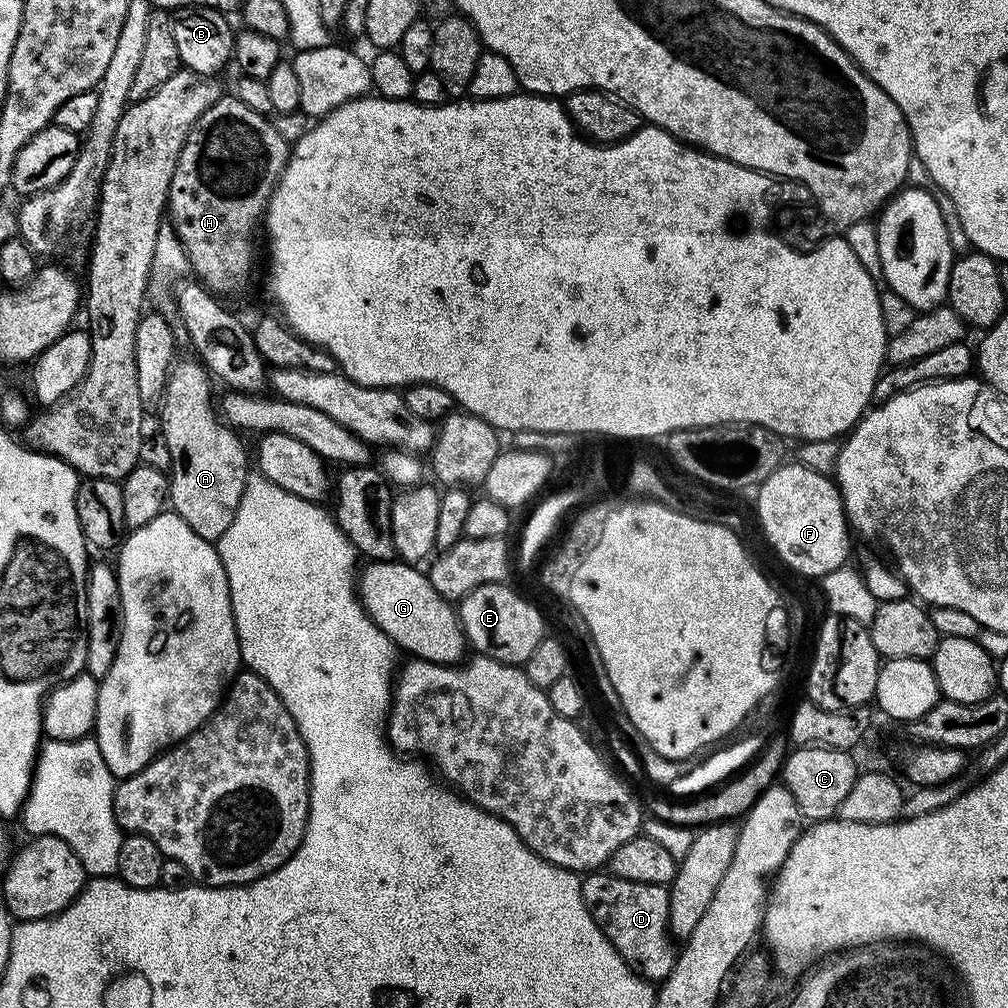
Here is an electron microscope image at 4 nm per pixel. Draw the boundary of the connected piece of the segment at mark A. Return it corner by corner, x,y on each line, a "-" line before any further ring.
177,359
168,371
168,384
158,404
158,432
164,436
170,450
172,467
168,495
171,511
180,516
198,538
219,542
222,534
230,530
230,522
234,522
234,514
238,514
242,494
248,485
250,452
240,441
241,433
225,424
218,415
208,369
199,359
191,359

